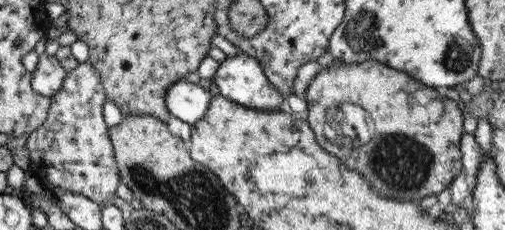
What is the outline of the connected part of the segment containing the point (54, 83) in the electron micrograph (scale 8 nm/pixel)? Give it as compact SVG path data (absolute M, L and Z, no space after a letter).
M43 52L38 56L37 63L30 77L31 89L38 96L51 99L52 95L60 89L65 69L51 55Z

